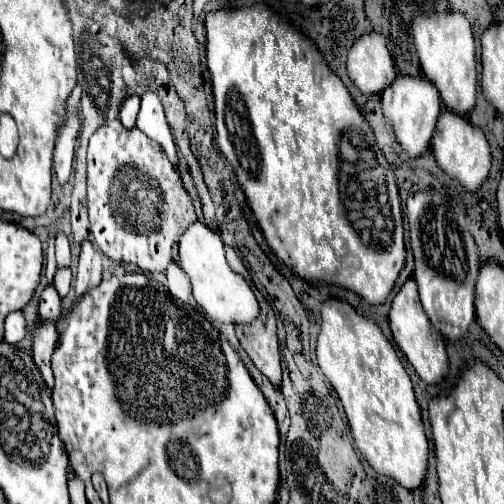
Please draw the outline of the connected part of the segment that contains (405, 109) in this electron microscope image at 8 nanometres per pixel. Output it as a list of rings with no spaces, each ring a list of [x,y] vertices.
[[[399,75],[383,93],[381,93],[381,103],[383,103],[383,113],[387,121],[395,129],[395,137],[401,143],[401,147],[411,155],[417,157],[421,155],[427,145],[431,143],[437,117],[441,111],[441,95],[435,89],[435,83],[425,79],[423,75],[411,77],[411,75]]]

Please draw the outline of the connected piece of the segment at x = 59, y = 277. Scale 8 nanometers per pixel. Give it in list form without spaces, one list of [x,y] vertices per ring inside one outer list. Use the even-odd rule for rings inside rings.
[[[59,267],[57,269],[55,279],[53,279],[53,285],[55,285],[55,289],[59,291],[61,297],[67,295],[67,291],[71,287],[71,279],[73,279],[73,275],[71,275],[71,269],[69,267]]]

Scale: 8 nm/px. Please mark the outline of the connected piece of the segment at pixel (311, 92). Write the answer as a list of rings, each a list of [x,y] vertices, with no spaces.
[[[237,7],[237,9],[219,9],[207,15],[207,67],[211,73],[213,95],[215,95],[215,119],[217,119],[217,145],[225,159],[235,169],[237,181],[247,195],[247,203],[253,209],[253,215],[275,255],[301,279],[305,281],[323,281],[341,285],[365,301],[377,305],[387,299],[391,293],[399,271],[405,265],[405,245],[403,245],[403,213],[401,213],[401,199],[399,189],[395,183],[395,175],[391,165],[387,163],[385,155],[379,151],[371,125],[361,115],[357,103],[353,101],[351,93],[343,85],[343,81],[331,71],[327,61],[323,59],[317,45],[301,31],[297,31],[291,23],[287,23],[281,15],[277,15],[269,7]]]

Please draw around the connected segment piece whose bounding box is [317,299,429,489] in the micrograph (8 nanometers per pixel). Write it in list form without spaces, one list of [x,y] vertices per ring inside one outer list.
[[[329,299],[321,305],[317,363],[345,407],[351,435],[361,455],[377,473],[397,479],[407,489],[417,489],[425,477],[429,443],[413,383],[391,341],[347,301]]]

